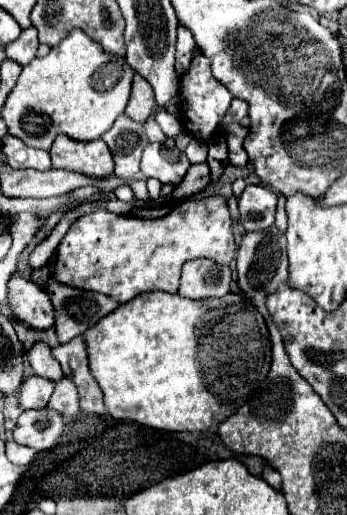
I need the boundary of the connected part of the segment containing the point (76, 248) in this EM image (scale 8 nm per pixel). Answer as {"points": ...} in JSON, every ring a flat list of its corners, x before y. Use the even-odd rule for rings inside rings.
{"points":[[209,196,197,202,179,202,169,214,163,218,133,218,133,216,121,216,111,214,105,210,93,212,89,216,79,218,65,238,59,244,57,250,57,262,55,262,55,274,53,278,57,282,63,282,67,286,107,294,109,298,115,298,115,302,125,304,137,294,143,292,177,292,179,288,179,272,183,262,191,258,211,258,217,264,229,264,235,256,235,236,231,232,231,216,227,210,225,196]]}

